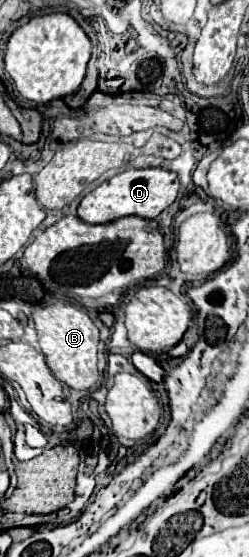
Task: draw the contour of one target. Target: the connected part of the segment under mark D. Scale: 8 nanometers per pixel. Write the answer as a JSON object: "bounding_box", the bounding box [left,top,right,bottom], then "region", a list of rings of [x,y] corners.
{"bounding_box":[77,167,179,223],"region":[[[147,167],[147,169],[127,169],[109,181],[101,183],[95,191],[83,197],[79,203],[77,215],[87,223],[111,223],[115,219],[137,215],[143,219],[155,219],[163,209],[167,209],[179,191],[179,179],[173,171],[163,167]]]}

